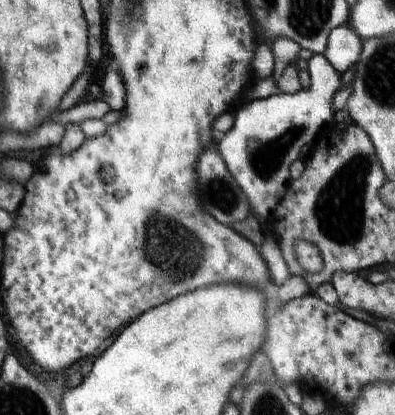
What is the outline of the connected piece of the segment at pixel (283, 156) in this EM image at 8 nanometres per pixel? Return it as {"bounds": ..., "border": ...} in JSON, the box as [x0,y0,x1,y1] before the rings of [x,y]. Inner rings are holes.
{"bounds":[215,55,342,224],"border":[[[314,55],[306,62],[310,87],[296,94],[272,94],[267,99],[247,101],[235,112],[234,124],[215,147],[224,159],[230,174],[246,193],[252,212],[265,224],[285,198],[292,180],[289,168],[304,155],[319,135],[334,123],[331,100],[342,87],[341,74],[324,55]]]}

